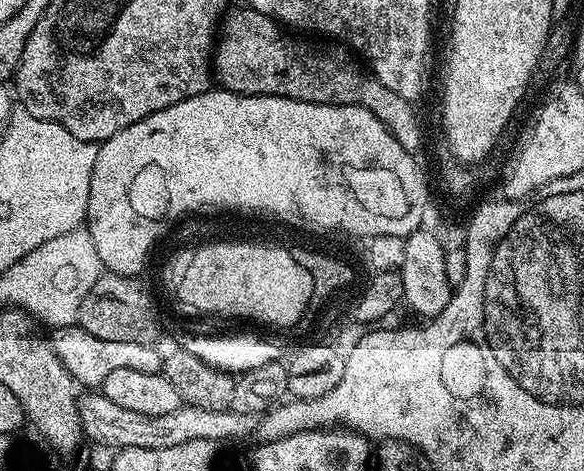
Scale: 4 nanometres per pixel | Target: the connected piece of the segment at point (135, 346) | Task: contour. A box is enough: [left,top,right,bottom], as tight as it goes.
[51,325,162,389]

